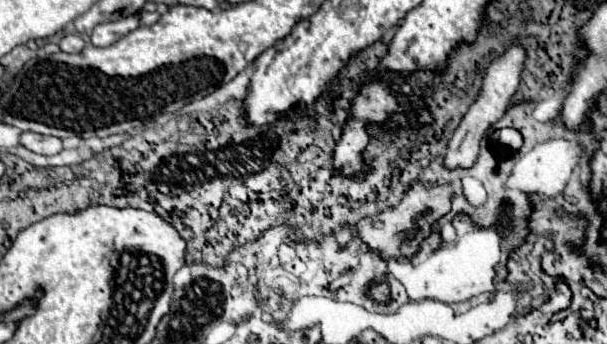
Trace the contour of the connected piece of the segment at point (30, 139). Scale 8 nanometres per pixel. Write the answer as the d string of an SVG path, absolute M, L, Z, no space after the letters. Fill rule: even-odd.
M24 132L20 134L20 146L36 152L36 154L44 154L44 156L52 156L58 154L62 150L62 140L54 138L54 136L42 136L42 134L34 134L34 132Z

